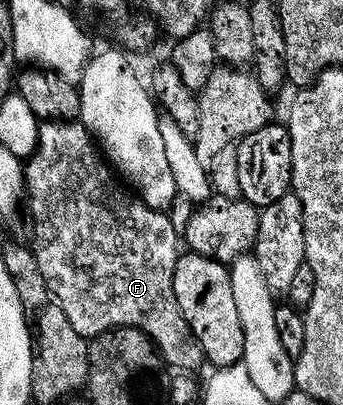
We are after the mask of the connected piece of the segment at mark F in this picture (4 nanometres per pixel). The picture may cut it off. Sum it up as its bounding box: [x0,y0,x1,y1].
[24,119,204,370]

